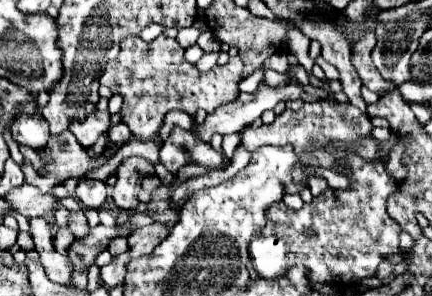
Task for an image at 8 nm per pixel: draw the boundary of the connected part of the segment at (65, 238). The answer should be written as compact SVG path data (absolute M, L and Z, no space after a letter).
M60 227L58 233L56 233L56 239L54 239L56 251L58 253L66 253L72 243L74 243L74 235L70 235L70 229L68 227Z

